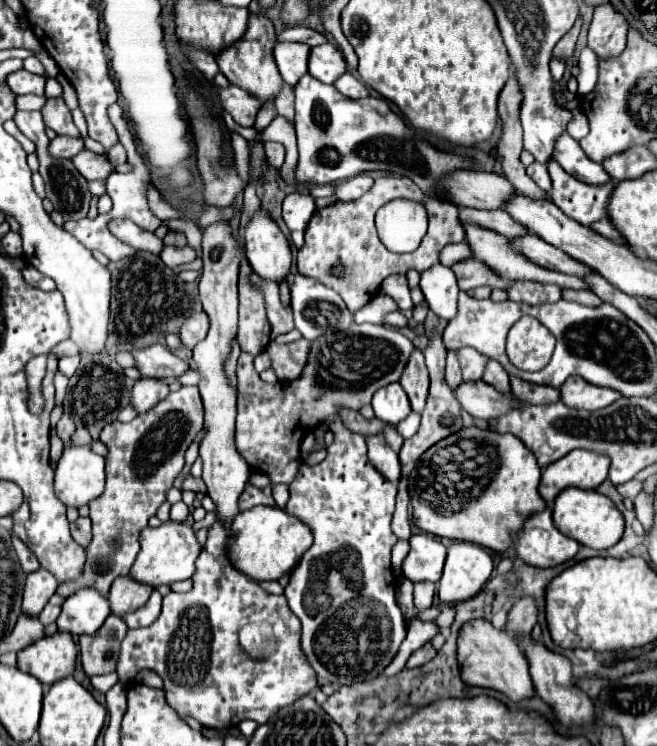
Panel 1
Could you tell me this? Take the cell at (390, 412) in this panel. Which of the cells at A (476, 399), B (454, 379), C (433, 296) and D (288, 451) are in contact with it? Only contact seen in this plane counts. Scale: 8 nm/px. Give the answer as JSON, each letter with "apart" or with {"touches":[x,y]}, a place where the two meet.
{"A":"apart","B":"apart","C":"apart","D":{"touches":[381,388]}}

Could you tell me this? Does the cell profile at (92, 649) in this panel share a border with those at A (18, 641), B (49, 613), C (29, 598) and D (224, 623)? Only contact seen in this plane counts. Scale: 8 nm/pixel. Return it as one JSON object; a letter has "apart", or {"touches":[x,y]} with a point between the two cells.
{"A":"apart","B":"apart","C":"apart","D":{"touches":[120,648]}}

